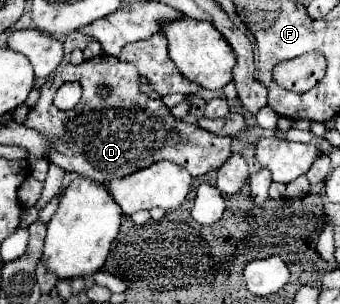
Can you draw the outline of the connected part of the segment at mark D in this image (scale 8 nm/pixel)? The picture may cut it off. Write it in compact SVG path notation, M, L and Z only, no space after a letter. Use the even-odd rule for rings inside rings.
M107 55L87 59L81 65L65 65L65 69L59 69L55 77L41 87L41 97L27 113L25 125L43 133L47 139L55 139L51 141L51 153L47 155L51 163L101 183L127 177L129 173L135 173L163 159L173 161L185 167L193 177L199 177L211 169L219 169L233 153L229 135L213 135L199 125L175 119L161 99L141 93L139 71L135 65ZM67 81L81 83L81 105L73 111L59 111L53 105L53 97L61 83ZM101 87L107 87L109 95L101 95ZM109 111L113 111L115 117L107 117L105 113ZM81 113L87 113L87 121L73 121Z

